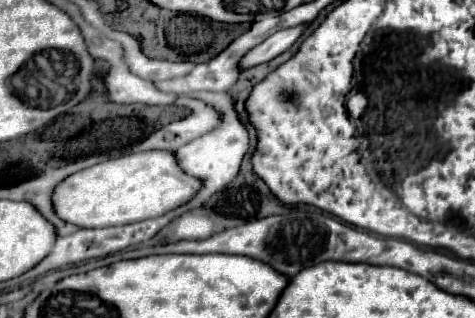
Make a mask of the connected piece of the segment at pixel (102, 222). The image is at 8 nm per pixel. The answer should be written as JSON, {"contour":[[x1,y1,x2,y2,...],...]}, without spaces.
{"contour":[[142,151,108,159,106,163,98,163,66,177,52,193,52,207,62,221,94,229,160,217,192,199,198,189,200,181,178,169,174,153]]}

